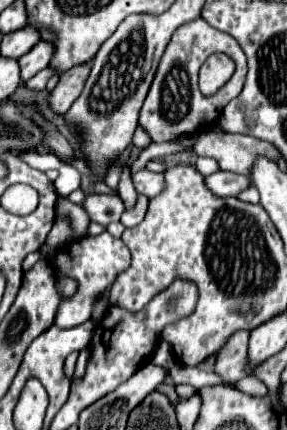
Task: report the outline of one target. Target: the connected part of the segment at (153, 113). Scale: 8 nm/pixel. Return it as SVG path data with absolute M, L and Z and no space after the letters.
M195 19L195 21L179 27L179 31L175 31L175 35L159 63L155 83L151 85L151 91L143 103L141 117L139 117L139 125L143 131L149 133L151 141L157 141L157 143L173 141L175 137L195 135L195 133L201 133L219 123L221 111L231 99L203 97L197 87L197 73L199 73L201 65L205 63L205 59L213 53L227 53L227 55L231 55L231 59L235 59L235 65L237 65L235 97L241 93L245 75L247 75L247 59L239 47L239 43L229 33L213 29L203 19Z

